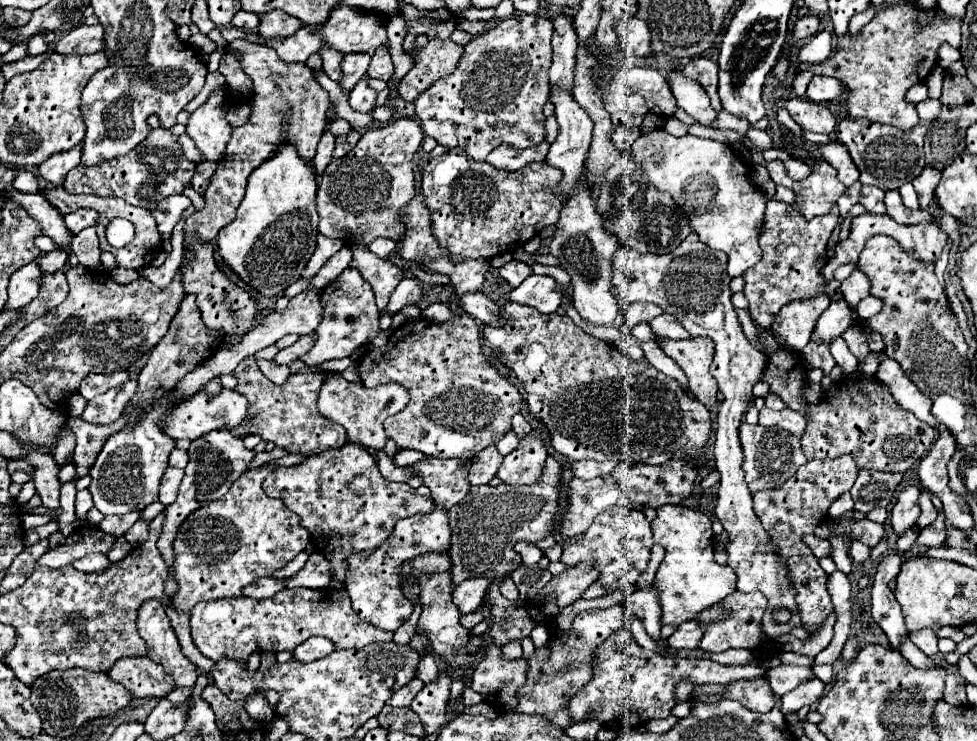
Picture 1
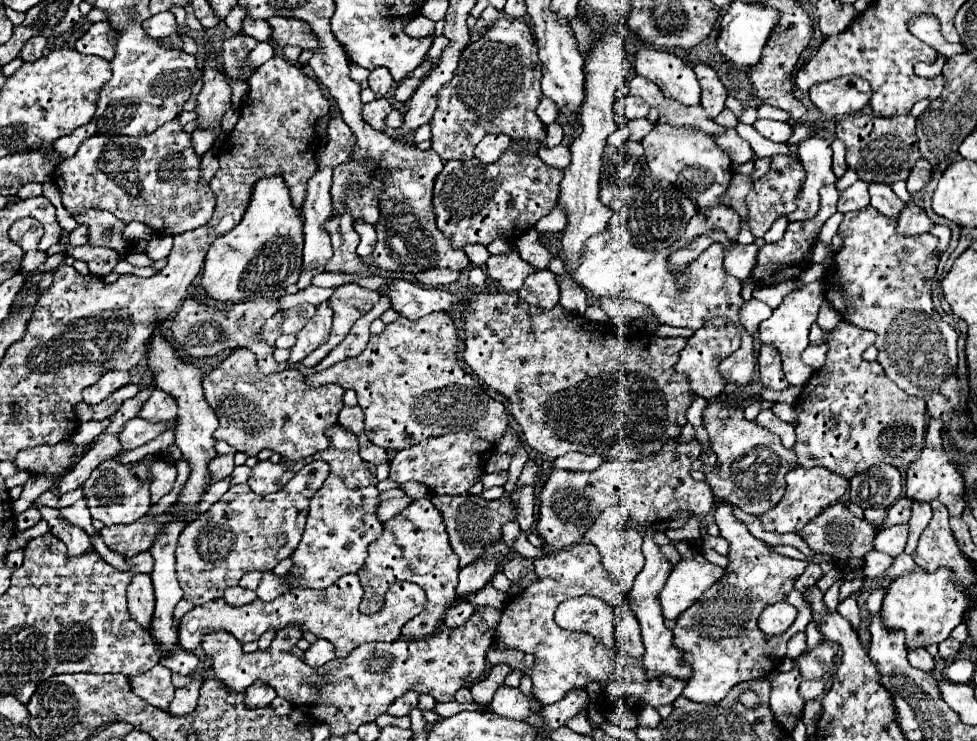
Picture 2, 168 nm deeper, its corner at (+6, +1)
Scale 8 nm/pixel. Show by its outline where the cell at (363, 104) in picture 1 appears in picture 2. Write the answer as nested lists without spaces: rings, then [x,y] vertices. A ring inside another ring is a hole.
[[[384,98],[384,100],[372,100],[372,102],[366,102],[362,106],[362,118],[366,120],[366,124],[370,124],[374,130],[384,130],[384,118],[386,114],[390,112],[390,102]]]

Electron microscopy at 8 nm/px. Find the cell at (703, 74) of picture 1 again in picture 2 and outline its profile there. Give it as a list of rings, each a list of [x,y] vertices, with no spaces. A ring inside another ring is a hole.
[[[696,64],[694,66],[694,74],[698,76],[700,88],[702,88],[702,108],[706,110],[706,114],[710,118],[716,118],[722,110],[724,110],[724,102],[726,102],[726,88],[720,82],[718,74],[706,66],[706,64]]]

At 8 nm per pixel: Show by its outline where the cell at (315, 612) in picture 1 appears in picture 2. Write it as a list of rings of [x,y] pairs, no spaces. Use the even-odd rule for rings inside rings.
[[[346,574],[338,582],[334,582],[330,588],[322,590],[310,590],[310,588],[292,588],[290,592],[278,596],[272,602],[254,600],[244,606],[230,606],[224,598],[210,600],[202,606],[194,606],[184,618],[180,620],[178,628],[178,640],[180,646],[186,650],[196,650],[202,644],[202,636],[208,632],[230,632],[234,634],[242,644],[258,640],[266,630],[274,628],[276,632],[286,626],[298,626],[302,632],[312,632],[318,638],[324,638],[334,644],[336,656],[348,656],[356,646],[364,642],[394,642],[400,636],[402,626],[420,614],[426,608],[426,594],[418,584],[410,582],[398,582],[392,584],[388,590],[388,600],[384,608],[374,616],[364,616],[358,612],[358,604],[362,600],[362,586],[358,582],[356,574]]]

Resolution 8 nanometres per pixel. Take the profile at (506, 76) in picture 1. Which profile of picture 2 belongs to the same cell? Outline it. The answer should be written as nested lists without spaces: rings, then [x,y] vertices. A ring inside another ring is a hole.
[[[500,18],[490,26],[478,40],[470,42],[458,62],[458,68],[448,84],[438,90],[438,108],[430,118],[432,128],[432,150],[442,160],[470,160],[474,158],[474,148],[486,134],[506,134],[514,140],[536,142],[540,160],[554,168],[566,168],[570,164],[570,150],[561,144],[561,148],[546,148],[546,126],[536,116],[536,106],[542,98],[540,92],[540,78],[542,78],[542,62],[538,58],[538,46],[532,34],[530,24],[524,18]]]

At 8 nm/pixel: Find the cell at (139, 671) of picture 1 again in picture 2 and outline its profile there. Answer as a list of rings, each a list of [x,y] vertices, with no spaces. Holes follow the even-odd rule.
[[[156,664],[150,672],[144,672],[142,676],[130,676],[132,692],[146,700],[148,704],[166,710],[170,700],[174,698],[174,686],[170,682],[170,670]]]

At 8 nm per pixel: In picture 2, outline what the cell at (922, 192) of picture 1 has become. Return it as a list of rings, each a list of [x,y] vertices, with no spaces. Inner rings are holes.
[[[918,160],[916,162],[916,166],[912,168],[912,172],[910,172],[910,176],[908,176],[908,192],[910,194],[916,194],[916,192],[920,192],[928,182],[930,182],[930,178],[932,178],[932,166],[930,166],[930,162],[928,160]]]

